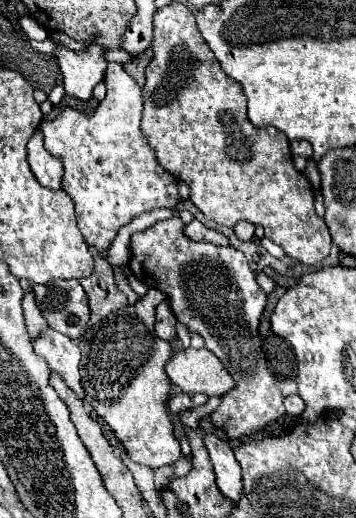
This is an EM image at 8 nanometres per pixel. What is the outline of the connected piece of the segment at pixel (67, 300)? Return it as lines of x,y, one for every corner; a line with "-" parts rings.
56,279
48,285
34,285
36,305
50,327
78,339
90,319
88,299
76,279

